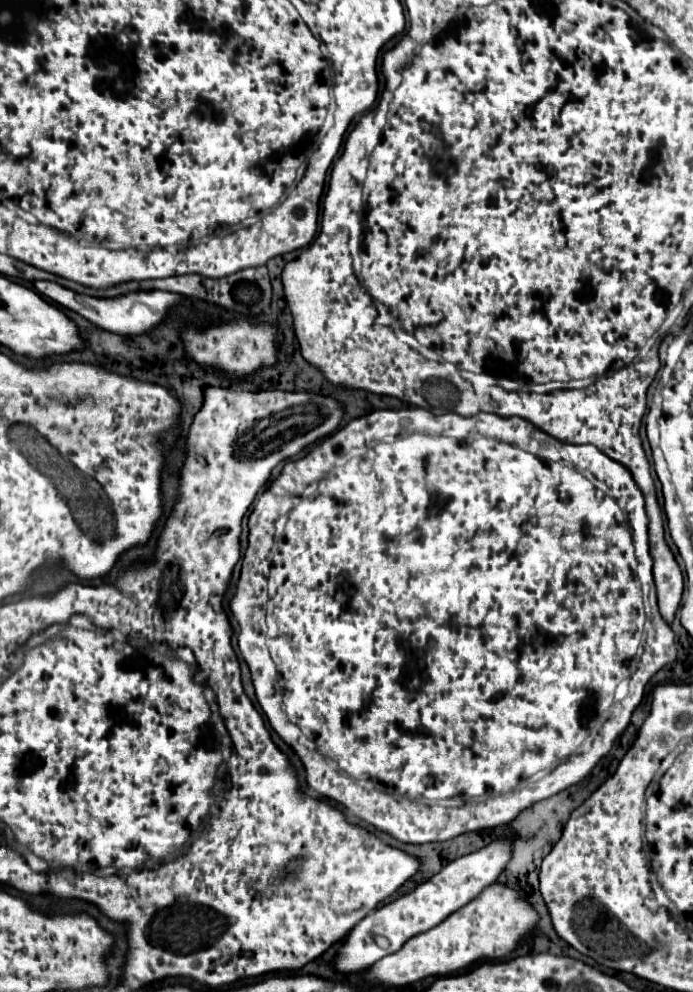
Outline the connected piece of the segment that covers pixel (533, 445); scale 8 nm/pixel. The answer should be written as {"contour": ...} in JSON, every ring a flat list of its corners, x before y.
{"contour":[[403,407,397,410,376,409,368,412,365,416,354,418,356,417,345,419,344,415,341,426,351,421,339,431,335,431,333,435,327,436,327,439,319,441,319,443,313,447,313,451,310,451,310,448,307,447,307,455,305,455,303,459,289,461,289,463,282,462,277,465,272,471,277,469,277,471,279,471,277,476,279,477,275,477,277,479,275,479,273,483,271,483,273,479,270,477,270,480,262,487,258,495,262,494,264,491,265,493,257,499,255,507,252,505,243,517,240,541,241,551,243,551,243,553,245,552,245,557,242,555,233,569,232,578,222,601,222,605,234,628,231,644,236,653,239,654,239,651,241,651,243,659,247,661,246,664,239,655,244,691,253,704,259,703,259,707,261,707,263,713,267,715,269,724,266,727,272,731,269,726,271,725,271,727,277,731,279,737,272,737,272,740,287,756,290,764,293,766,301,791,307,793,308,790,311,789,311,791,317,791,319,795,323,795,323,797,327,797,327,799,333,799,333,801,341,803,341,805,343,805,351,815,355,815,359,821,363,821,363,823,375,827,377,831,389,833,389,835,395,837,397,841,413,843,413,845,435,843,435,841,449,841,449,839,453,839,453,837,457,837,457,835,463,835,463,833,469,833,469,831,493,829,493,827,511,823,521,811,529,809,529,807,535,805,537,801,543,801,543,799,547,799,547,797,553,797,553,795,557,795,559,791,565,791,565,789,569,789,569,787,581,783,581,781,591,773,591,769,597,765,597,761,603,759,603,757,613,749,613,743,621,737,621,733,623,733,625,727,629,725,631,713,633,713,635,707,641,703,643,689,645,689,647,681,649,681,659,669,663,669,667,663,673,663,675,657,677,657,675,635,673,635,671,627,661,619,659,612,657,591,652,574,653,561,651,561,649,545,647,545,647,523,649,523,649,519,647,519,647,515,645,515,645,497,643,497,641,489,637,487,637,483,635,483,631,471,629,471,627,467,623,467,621,463,609,459,609,457,607,457,605,453,601,453,595,445,571,445,571,443,563,443,563,441,559,441,559,439,555,439,555,437,551,437,551,435,539,431,539,429,533,427,529,421,525,423,525,419,518,416,504,418,495,413,478,413,471,417,462,417,453,412,437,416,428,409,422,407]]}

